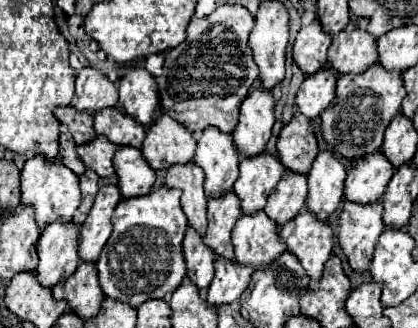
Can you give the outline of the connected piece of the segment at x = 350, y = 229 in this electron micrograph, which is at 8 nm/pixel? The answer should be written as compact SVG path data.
M345 203L339 215L337 227L337 241L347 257L347 263L353 271L363 273L369 269L371 253L379 233L383 233L385 225L381 219L383 205L355 205Z

